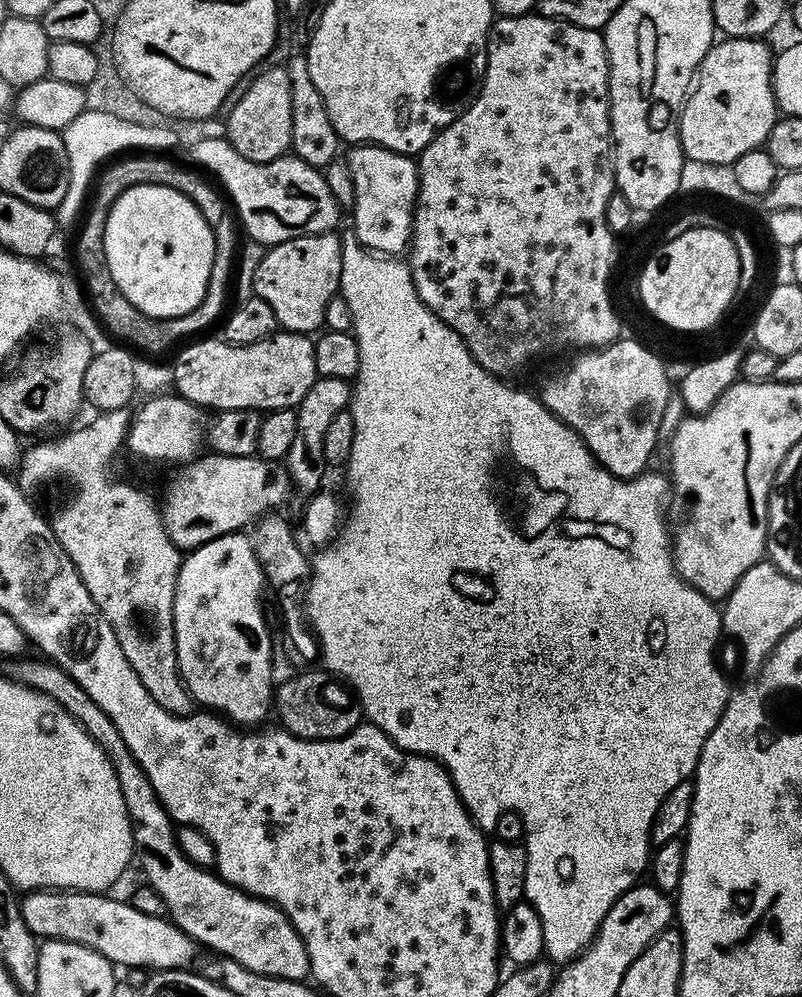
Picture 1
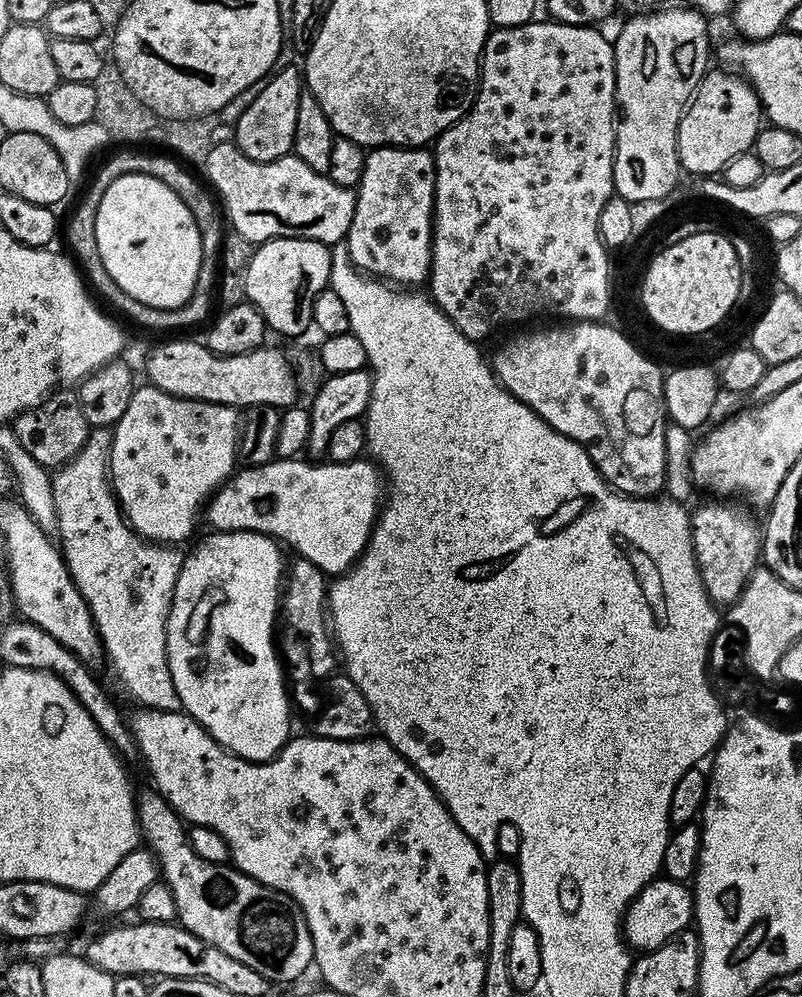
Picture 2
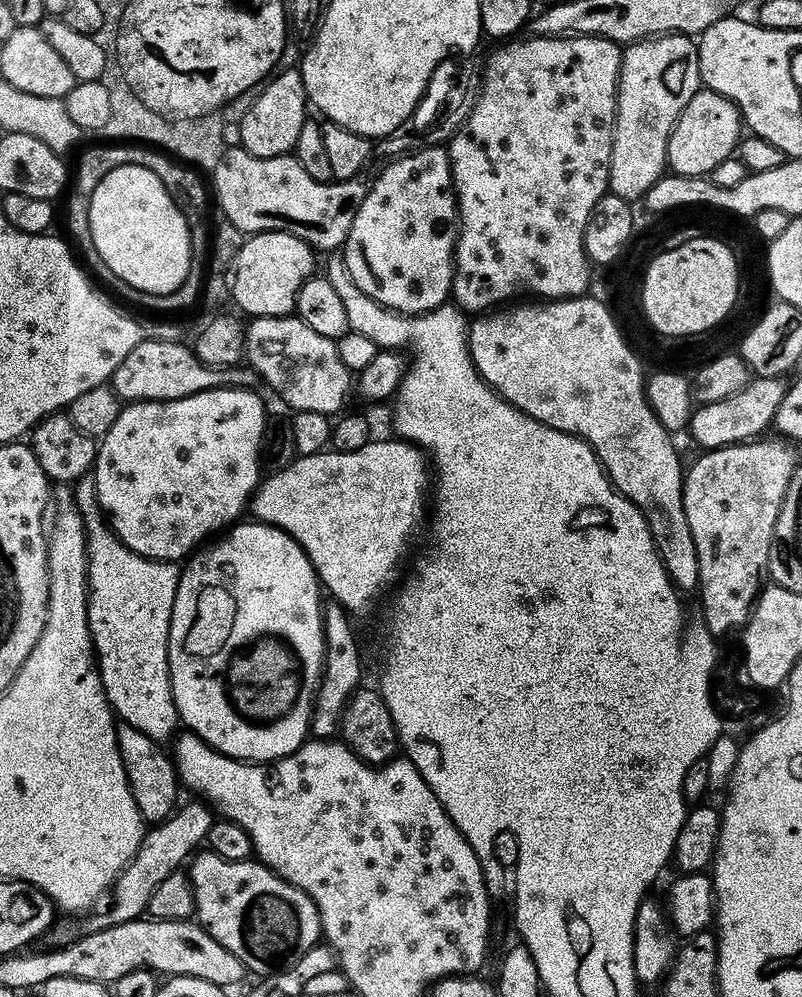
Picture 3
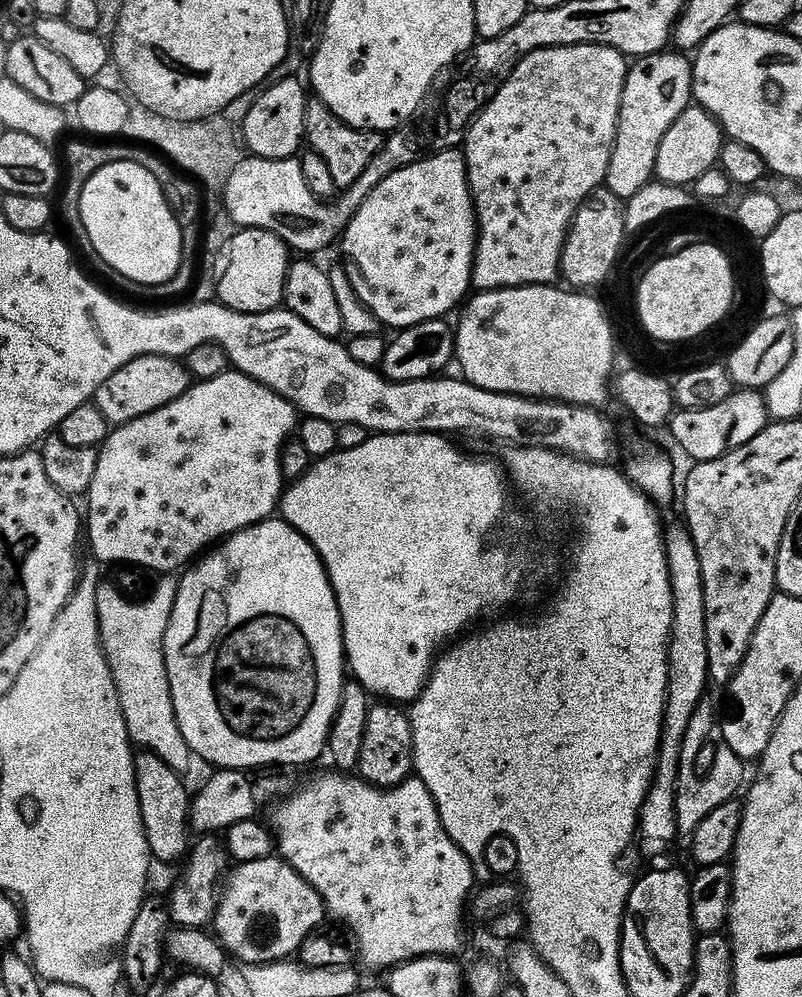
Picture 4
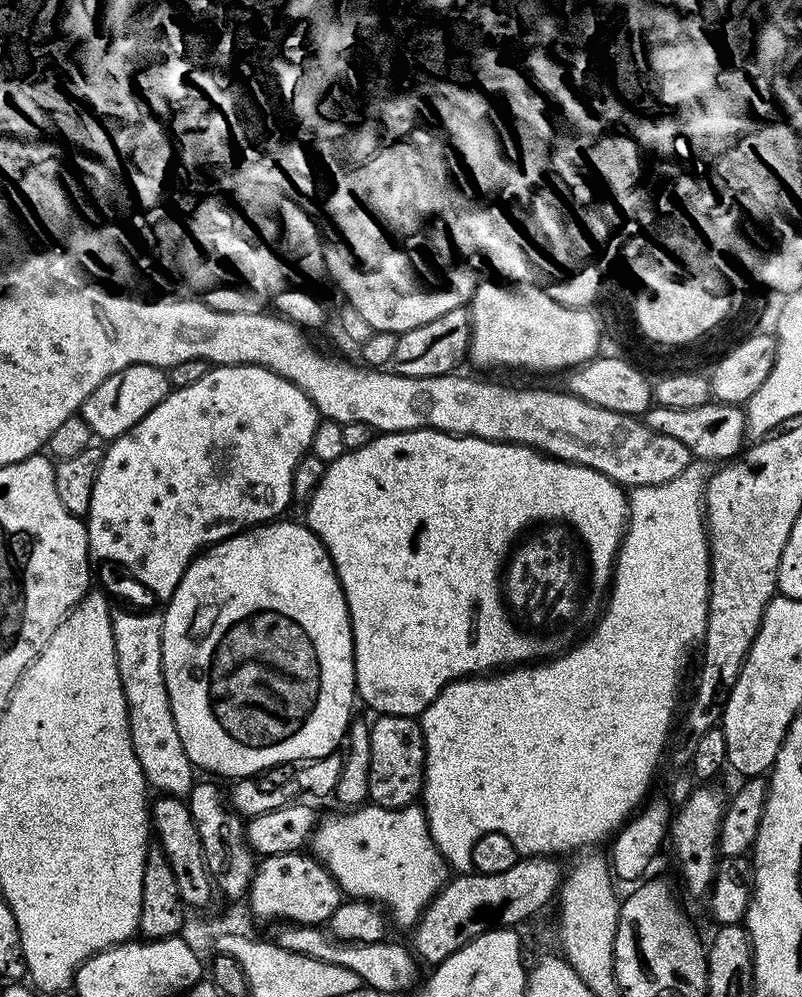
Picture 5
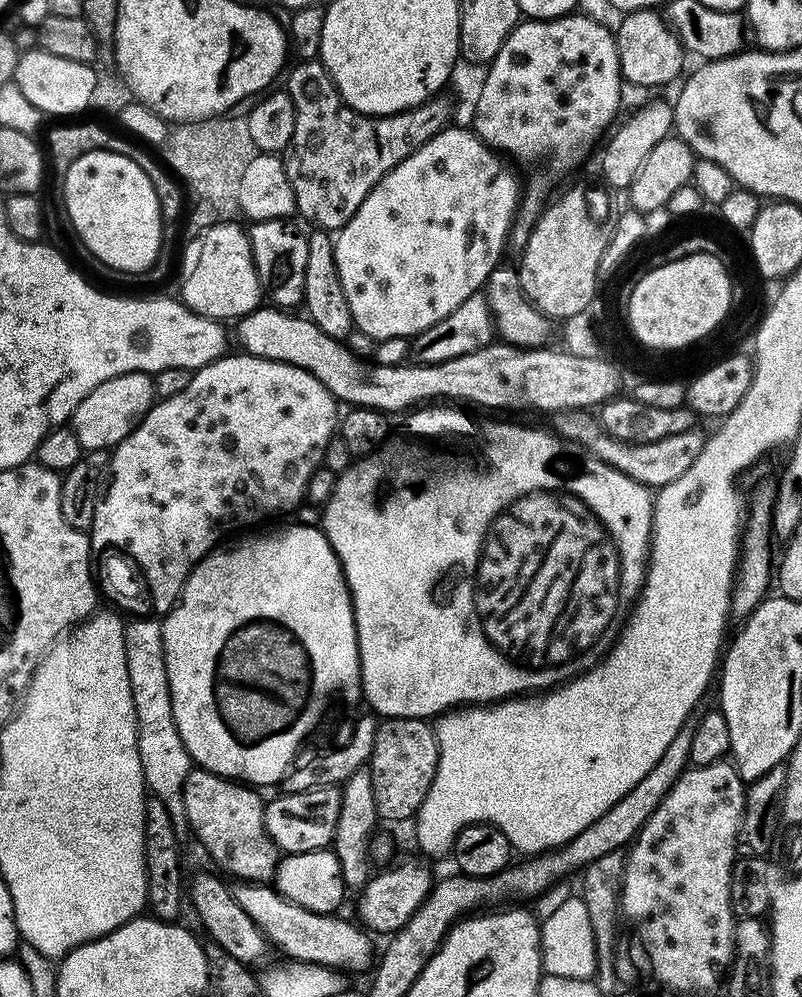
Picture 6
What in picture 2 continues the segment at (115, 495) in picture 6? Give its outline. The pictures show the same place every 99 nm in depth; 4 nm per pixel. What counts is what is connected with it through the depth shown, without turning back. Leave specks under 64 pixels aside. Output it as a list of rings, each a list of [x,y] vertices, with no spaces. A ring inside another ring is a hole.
[[[151,386],[137,387],[130,398],[130,406],[126,406],[126,414],[122,414],[120,421],[111,429],[112,453],[108,459],[108,474],[112,481],[112,490],[116,494],[116,501],[120,503],[120,509],[124,512],[124,518],[139,536],[143,536],[145,540],[151,540],[157,544],[183,545],[183,540],[195,530],[196,519],[199,516],[201,519],[202,506],[207,505],[214,493],[225,484],[229,476],[233,475],[234,469],[237,467],[236,446],[240,443],[241,423],[241,413],[228,404],[211,404],[205,400],[188,400],[185,396],[171,396],[168,392]]]

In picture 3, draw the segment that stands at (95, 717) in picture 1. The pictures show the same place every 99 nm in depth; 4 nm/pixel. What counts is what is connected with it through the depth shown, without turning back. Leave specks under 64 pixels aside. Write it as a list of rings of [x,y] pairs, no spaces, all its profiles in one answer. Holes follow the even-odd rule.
[[[200,850],[191,857],[186,875],[196,903],[195,919],[207,928],[215,940],[222,942],[222,946],[226,946],[234,958],[241,960],[249,973],[257,972],[257,977],[263,978],[284,971],[321,939],[320,915],[312,899],[298,890],[298,886],[286,882],[255,859],[230,862],[216,852]]]

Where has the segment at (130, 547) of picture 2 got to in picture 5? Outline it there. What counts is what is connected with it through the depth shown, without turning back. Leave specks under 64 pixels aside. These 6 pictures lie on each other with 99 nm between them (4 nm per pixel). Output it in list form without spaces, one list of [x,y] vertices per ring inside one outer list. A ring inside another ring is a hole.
[[[156,610],[113,611],[114,650],[116,675],[122,686],[128,707],[128,725],[134,754],[144,771],[144,779],[157,793],[186,798],[194,783],[194,765],[178,738],[178,726],[166,690],[162,662],[162,626],[164,617]]]

